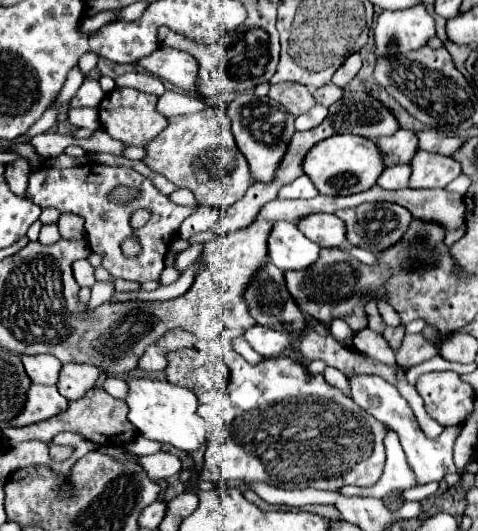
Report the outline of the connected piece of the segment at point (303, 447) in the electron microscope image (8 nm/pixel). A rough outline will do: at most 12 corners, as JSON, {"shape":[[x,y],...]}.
{"shape":[[225,351],[199,479],[371,487],[385,423],[291,357]]}

